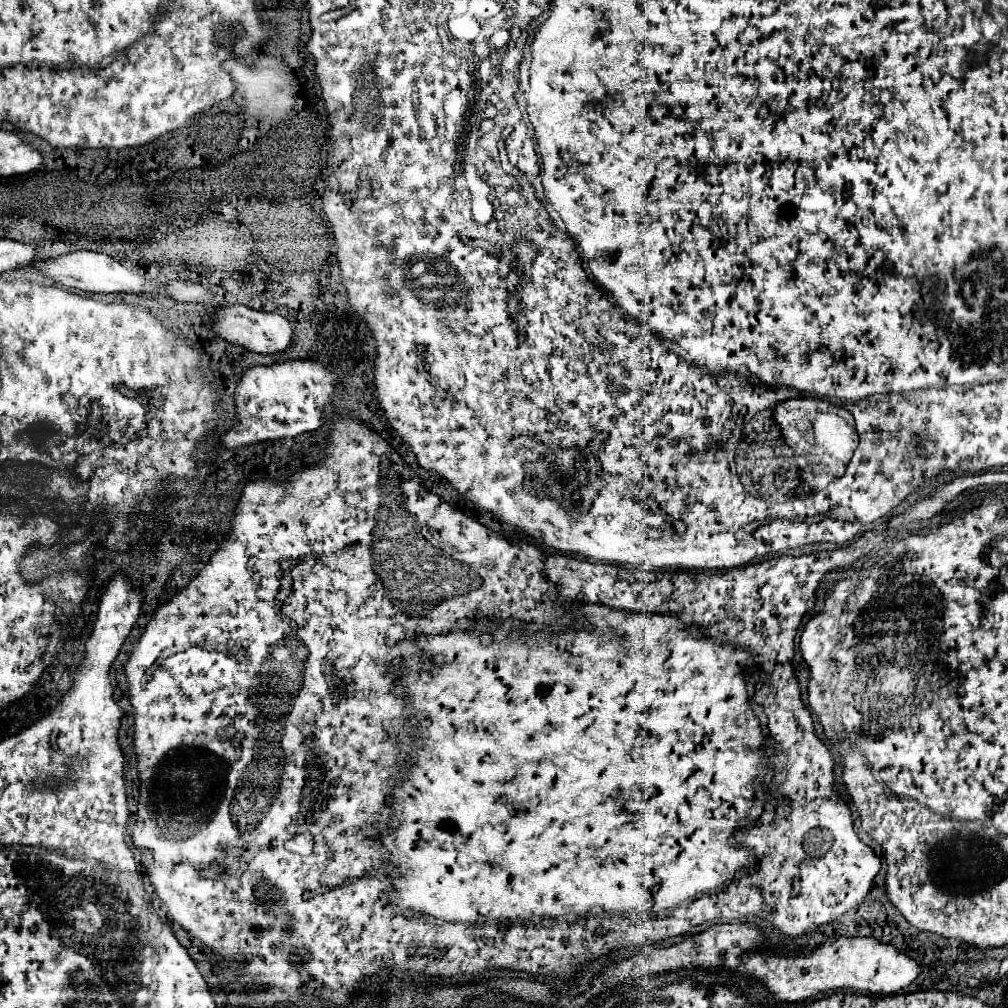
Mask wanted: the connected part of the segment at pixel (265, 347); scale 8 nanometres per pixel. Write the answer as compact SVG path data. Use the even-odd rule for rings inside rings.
M238 304L228 306L228 308L218 308L212 320L212 326L228 342L240 344L258 354L278 354L278 352L284 352L294 342L294 328L284 316L274 314L274 312L258 312L246 306L238 306Z

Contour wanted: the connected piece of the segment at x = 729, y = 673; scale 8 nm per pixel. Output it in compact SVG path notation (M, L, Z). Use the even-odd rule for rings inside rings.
M323 451L323 453L321 453L321 454L320 454L320 455L319 455L319 456L318 456L318 458L321 458L321 459L323 459L323 458L326 458L326 460L324 460L324 462L322 462L322 460L317 460L317 461L316 461L316 462L314 462L314 463L312 463L312 464L311 464L311 465L309 465L309 466L306 466L306 467L308 467L308 468L304 468L304 469L302 469L302 472L294 472L294 474L292 474L292 476L288 476L288 480L286 480L286 482L274 482L274 480L270 480L270 478L262 478L262 480L258 480L258 482L250 482L250 484L246 484L246 486L244 486L244 490L242 490L242 494L241 494L241 497L240 497L240 499L239 499L239 502L238 502L238 504L237 504L237 506L236 506L236 516L234 516L234 518L232 518L232 530L230 530L230 534L228 534L228 536L227 536L227 537L226 537L226 538L225 538L225 539L224 539L224 540L223 540L223 541L222 541L222 546L220 546L220 550L218 550L218 552L216 552L216 554L214 554L214 556L212 556L212 560L210 560L210 562L208 562L208 564L206 564L206 566L204 566L204 568L202 568L202 572L200 572L200 574L198 574L198 576L196 576L196 578L194 578L194 580L192 580L192 582L190 582L190 584L188 584L188 586L186 586L186 588L184 588L184 590L182 590L182 592L180 592L180 594L178 594L178 596L174 596L174 598L172 598L172 599L171 599L171 600L170 600L170 601L169 601L169 602L168 602L168 603L167 603L167 604L166 604L166 605L165 605L165 606L162 606L162 607L160 607L160 608L159 608L159 609L158 609L158 610L157 610L157 611L156 611L156 614L154 614L154 620L152 620L152 622L150 622L150 624L147 624L147 626L146 626L146 628L145 628L145 631L144 631L144 633L143 633L143 634L142 634L142 638L140 638L140 642L138 642L138 646L136 646L136 648L134 648L134 652L132 652L132 656L130 656L130 660L128 660L128 664L126 664L126 668L124 668L124 672L126 672L126 678L128 678L128 684L130 684L130 704L132 704L132 706L134 706L134 742L133 742L133 744L134 744L134 748L136 748L136 754L138 754L138 770L140 770L140 780L142 780L142 788L140 788L140 804L138 804L138 822L136 822L136 828L134 828L134 834L132 834L132 838L134 838L134 845L135 845L135 846L139 846L139 847L138 847L138 848L139 848L139 849L140 849L140 850L141 850L141 852L142 852L142 855L143 855L143 864L144 864L144 866L145 866L145 868L146 868L146 870L147 870L147 873L148 873L148 874L150 874L150 878L152 878L152 884L154 884L154 888L156 888L156 894L158 894L158 896L160 896L160 898L162 898L162 902L174 902L174 904L166 904L166 908L168 908L168 912L170 912L170 914L172 914L172 918L174 918L174 920L178 920L178 924L182 924L182 926L184 926L184 928L186 928L186 930L188 930L188 932L190 932L190 934L192 934L192 936L196 936L196 938L198 938L198 940L202 940L202 942L204 942L204 944L206 944L206 946L210 946L210 948L212 948L212 950L216 950L216 952L218 952L218 954L222 954L222 956L224 956L224 958L228 958L228 960L238 960L238 962L244 962L244 964L242 964L242 968L240 968L240 970L242 970L242 978L240 978L240 984L242 984L242 986L244 986L244 988L248 988L248 990L270 990L270 992L272 992L272 990L274 990L274 988L276 988L276 990L294 990L294 988L296 988L296 986L300 986L300 984L306 984L306 982L308 982L308 980L316 980L316 982L324 982L324 984L328 984L328 986L330 986L330 988L334 988L334 990L336 990L336 992L334 992L334 994L332 994L332 998L330 998L330 1000L332 1000L332 1002L334 1002L334 1004L340 1004L340 1006L346 1006L346 1004L348 1004L348 996L350 996L350 994L344 994L344 992L354 992L354 990L358 990L358 988L362 988L362 986L364 986L364 978L366 978L366 976L372 976L372 974L380 974L380 972L384 972L384 970L386 970L386 968L394 968L394 966L400 966L400 962L404 962L404 960L406 960L406 958L408 958L408 960L411 960L411 963L412 963L412 960L425 960L425 961L426 961L426 968L422 968L422 966L420 966L420 968L418 968L418 974L434 974L434 976L454 976L454 974L462 974L462 973L463 973L463 972L478 972L478 971L482 971L482 970L484 970L484 969L487 969L487 968L518 968L518 970L524 970L524 972L532 972L532 974L548 974L548 972L550 972L550 974L554 974L554 976L562 976L562 978L570 978L570 976L574 976L574 974L576 974L576 970L578 970L578 966L580 966L580 964L582 964L582 962L584 962L584 960L586 960L586 962L588 962L588 960L592 960L592 958L598 958L598 956L602 956L602 954L606 954L606 955L607 955L607 954L611 954L611 953L610 953L610 952L613 952L613 951L618 951L618 950L620 950L620 949L621 949L621 950L622 950L622 949L623 949L623 950L627 950L627 951L629 951L629 950L630 950L630 951L632 951L632 950L638 950L638 949L641 949L641 948L642 948L642 947L643 947L643 946L644 946L644 945L646 945L646 944L649 944L649 945L651 945L651 944L654 944L654 943L656 943L656 942L657 942L657 943L659 943L659 942L661 942L661 941L662 941L662 938L672 938L672 936L680 936L680 934L682 934L682 932L688 932L688 930L690 930L690 928L692 928L692 926L696 926L696 924L702 924L702 922L718 922L718 920L724 920L724 922L732 922L732 920L744 920L744 916L748 916L748 914L756 914L756 916L760 916L760 918L764 918L764 920L768 920L768 922L772 922L772 924L774 924L774 926L776 926L776 928L780 928L780 930L782 930L782 934L788 934L788 936L802 936L802 934L806 934L806 932L810 932L810 930L816 930L816 928L818 928L818 926L820 926L820 924L826 924L826 922L832 922L832 920L836 920L836 918L838 918L838 916L840 916L840 914L844 914L844 912L848 912L848 910L850 910L850 908L856 908L856 906L860 906L860 904L862 904L862 900L864 900L864 896L866 896L866 894L868 894L868 892L870 892L870 888L872 888L872 878L874 878L874 876L876 876L876 874L878 874L878 870L880 870L880 860L878 860L878 858L876 858L876 854L874 854L874 852L872 852L872 848L870 848L870 846L866 846L866 844L864 844L864 842L862 842L862 840L860 840L860 838L858 838L858 834L856 834L856 832L854 832L854 828L852 828L852 816L850 816L850 810L848 810L848 806L846 806L846 804L844 804L844 800L840 800L840 798L836 798L836 796L834 796L834 792L832 792L832 784L834 784L834 772L832 772L832 768L835 768L835 765L834 765L834 764L832 764L832 756L830 756L830 752L828 752L828 750L826 750L826 746L824 746L824 744L822 744L822 742L820 742L820 740L818 740L818 738L816 738L816 734L814 734L814 726L812 726L812 718L811 718L811 715L810 715L810 712L808 712L808 710L802 710L802 700L800 700L800 688L798 688L798 680L796 680L796 676L794 676L794 672L792 672L792 666L788 666L788 662L790 662L790 660L792 660L792 656L794 656L794 636L796 636L796 628L798 628L798 626L800 626L800 620L802 620L802 616L804 616L804 614L806 614L806 612L808 612L808 610L812 610L812 606L814 606L814 596L816 596L816 586L818 586L818 582L820 582L820 580L822 580L822 578L818 578L818 576L822 576L822 574L826 574L826 572L828 572L828 570L834 570L834 568L842 568L842 566L850 566L850 564L854 564L854 562L856 562L856 560L858 560L858 558L860 558L860 556L862 556L862 552L863 552L863 553L868 553L868 552L869 552L869 551L871 551L871 550L872 550L872 549L874 549L874 548L875 548L875 547L877 547L877 546L878 546L878 545L879 545L879 544L880 544L880 543L881 543L881 542L882 542L882 541L884 541L884 536L883 536L883 535L879 535L879 534L878 534L878 535L877 535L877 534L875 534L875 533L874 533L874 532L873 532L873 531L868 531L868 532L866 532L866 533L864 533L864 535L863 535L863 536L862 536L862 537L861 537L861 538L860 538L860 539L858 539L858 541L857 541L857 542L856 542L856 541L855 541L855 542L854 542L854 544L850 544L850 546L846 546L846 548L838 548L838 550L834 550L834 552L822 552L822 554L818 554L818 556L814 556L814 554L808 554L808 556L778 556L778 558L772 558L772 560L766 560L766 562L760 562L760 564L748 564L748 566L742 566L742 568L734 568L734 570L730 570L730 572L724 572L724 574L714 574L714 576L710 576L710 574L704 574L704 572L690 572L690 570L674 570L674 572L662 572L662 570L656 570L656 572L646 572L646 570L636 570L636 568L630 568L630 570L628 570L628 568L622 568L622 566L614 566L614 564L608 564L608 562L588 562L588 560L580 560L580 558L572 558L572 556L564 556L564 554L544 554L544 552L542 552L542 550L538 550L538 548L536 548L536 546L530 546L530 544L528 544L528 543L525 543L525 542L508 542L508 540L506 540L506 538L502 538L502 536L498 536L498 534L494 534L494 532L492 532L492 530L488 530L488 528L486 528L486 526L482 526L482 524L480 524L480 522L476 522L476 520L472 520L472 518L470 518L470 516L466 516L466 514L462 514L462 512L458 512L458 510L452 510L452 508L450 508L450 506L448 506L448 504L446 504L446 502L444 502L444 500L440 500L440 498L438 498L438 496L434 496L434 494L432 494L432 492L428 492L428 490L424 490L424 486L422 486L422 484L420 484L420 480L418 480L418 474L416 474L416 472L414 472L414 470L412 470L412 468L410 468L410 466L408 466L408 464L406 464L406 462L402 462L402 468L398 468L398 472L394 472L394 468L374 468L374 464L362 464L362 460L358 460L358 464L354 464L354 468L358 468L358 472L350 472L350 478L348 478L348 476L344 476L344 474L342 474L342 462L338 462L338 456L328 456L328 454L326 454L326 452L324 452L324 451ZM318 464L324 464L324 468L320 468L320 470L322 470L322 472L324 472L324 474L320 474L320 470L318 470L318 468L316 468L316 466L318 466ZM578 604L584 604L584 606L582 606L582 614L584 614L584 616L586 616L586 620L588 620L588 624L590 624L590 628L592 628L592 630L574 630L574 628L580 628L580 626L582 626L582 624L584 624L584 622L582 622L582 620L580 620L580 614L578 614ZM282 614L284 614L284 616L288 616L288 618L290 618L290 620L292 620L292 622L296 622L296 626L298 626L298 628L282 628ZM483 618L484 618L484 620L489 620L489 621L490 621L490 622L493 622L493 623L498 623L498 622L502 622L502 621L504 621L504 620L505 620L505 619L508 619L508 618L512 618L512 619L514 619L514 620L516 620L516 621L519 621L519 622L516 622L516 623L517 623L517 624L516 624L516 625L515 625L515 624L513 624L513 627L512 627L512 628L513 628L513 629L514 629L514 630L517 630L517 631L518 631L518 630L519 630L519 625L518 625L518 623L522 623L522 622L523 622L523 623L524 623L524 624L533 624L533 625L535 625L535 626L525 626L525 629L526 629L526 630L527 630L527 631L528 631L528 630L529 630L529 631L531 631L531 630L533 630L533 627L539 627L539 629L544 629L544 628L568 628L568 630L562 630L562 632L548 632L548 630L544 630L544 632L540 632L540 634L536 634L536 636L524 636L524 638L526 638L526 640L524 640L524 642L518 642L518 640L498 640L498 642L496 642L496 640L492 640L492 636L488 636L488 634L482 634L482 636L470 636L470 634L464 634L464 632L454 632L454 630L456 630L456 628L458 628L458 626L462 626L462 624L464 624L464 622L466 622L466 624L470 624L470 622L473 622L473 623L474 623L474 626L476 626L476 625L477 625L477 624L482 624L482 623L483 623L483 622L485 622L485 621L483 621ZM682 620L684 620L684 622L694 622L694 624L696 624L696 626L698 626L698 628L700 628L700 632L702 632L702 634L704 634L704 636L698 636L698 628L694 628L694 624L682 624ZM420 648L422 648L422 650L424 650L424 652L430 652L430 654L434 654L434 656L440 656L440 658L441 658L441 660L440 660L440 659L439 659L439 658L438 658L438 657L433 657L433 658L427 658L427 656L426 656L426 655L424 655L424 654L423 654L423 653L422 653L422 650L420 650ZM439 660L440 660L440 661L442 661L442 660L446 660L446 664L442 664L442 666L440 666L440 670L436 670L436 668L434 668L434 670L432 670L432 680L431 680L431 673L429 673L429 672L428 672L428 671L427 671L427 669L431 669L431 668L433 668L433 667L436 667L436 665L437 665L437 664L439 664L439 663L440 663L440 661L439 661ZM400 668L402 668L402 670L413 670L413 671L415 671L415 672L398 672L398 674L402 674L402 676L404 676L404 680L406 680L406 683L405 683L405 681L404 681L404 680L403 680L403 679L402 679L402 678L398 678L398 674L395 674L395 673L394 673L394 672L393 672L393 670L394 670L394 669L396 669L396 670L400 670ZM755 696L764 696L764 700L762 700L762 702L764 702L764 706L762 706L762 702L760 702L760 703L757 703L757 702L755 702L755 701L754 701L754 697L755 697ZM414 716L418 716L418 720L422 720L422 728L426 728L426 732L422 732L422 748L418 748L418 752L414 752L414 750L412 750L412 748L410 748L410 742L416 742L416 734L418 734L418 730L420 730L420 728L418 728L418 720L416 720L416 718L414 718ZM412 752L414 752L414 764L410 764L410 768L408 768L408 764L406 764L406 760L408 760L408 756L412 756ZM306 830L308 830L308 832L310 832L310 834L312 834L312 840L314 840L314 848L312 848L312 854L308 854L308 856L300 856L300 854L294 854L294 852L290 852L290 850L286 850L286 846L284 846L284 842L286 842L286 840L290 840L290 838L294 838L294 836L296 836L296 834L300 834L300 832L306 832ZM750 864L754 864L754 872L750 872L750 874L742 874L742 876L740 876L740 878L738 878L738 874L740 874L740 872L742 872L742 870L746 870L746 868L748 868L748 866L750 866ZM602 914L620 914L620 916L618 916L618 918L622 918L622 920L624 920L624 922L628 922L628 920L630 920L630 922L632 922L632 924L634 924L634 930L630 930L630 932L624 932L624 940L618 940L618 938L616 938L616 936L600 936L600 934L594 934L594 936L586 936L586 920L584 920L584 918L590 918L590 916L602 916ZM414 948L418 948L418 956L416 956L416 958L412 958L412 950L414 950Z

